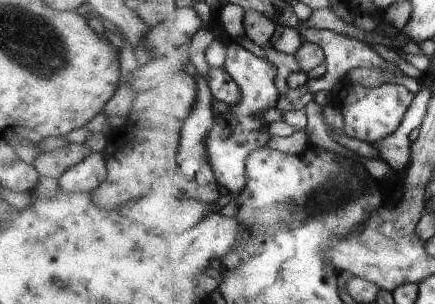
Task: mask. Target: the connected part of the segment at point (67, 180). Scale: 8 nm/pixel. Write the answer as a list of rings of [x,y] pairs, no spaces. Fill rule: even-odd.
[[[91,152],[83,161],[59,176],[59,189],[74,194],[91,193],[107,177],[108,169],[103,152]]]

